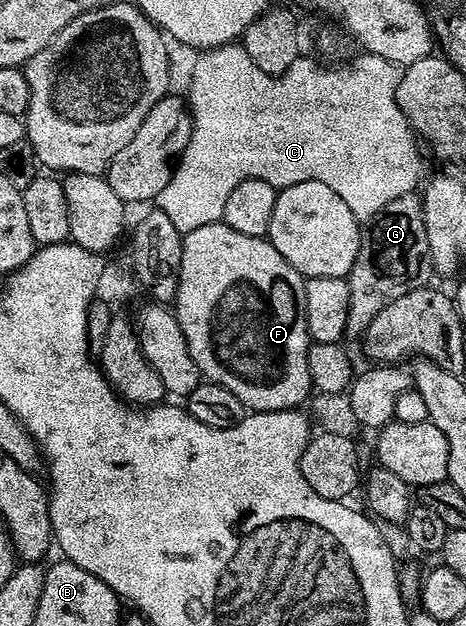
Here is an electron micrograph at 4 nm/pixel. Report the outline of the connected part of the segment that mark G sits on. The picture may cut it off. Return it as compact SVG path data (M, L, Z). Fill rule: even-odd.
M414 194L392 198L392 202L388 202L388 206L384 206L384 210L380 210L365 225L360 250L356 254L356 262L352 262L352 270L346 280L346 285L350 291L346 336L350 338L352 336L361 337L372 317L380 314L380 310L384 310L384 306L388 306L388 302L396 302L396 298L404 298L404 294L408 294L413 288L423 287L424 280L418 276L431 275L431 272L421 199Z

